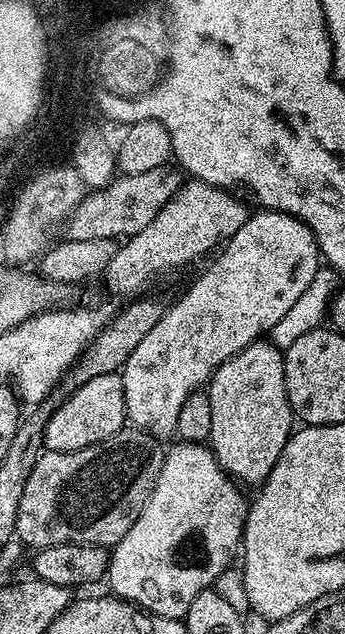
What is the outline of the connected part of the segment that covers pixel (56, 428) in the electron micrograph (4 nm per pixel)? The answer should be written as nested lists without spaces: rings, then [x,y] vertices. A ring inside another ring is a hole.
[[[105,373],[93,377],[93,381],[85,381],[85,385],[71,392],[56,406],[43,426],[43,445],[46,450],[61,453],[80,451],[113,437],[118,431],[124,430],[127,422],[123,376],[119,373]]]

